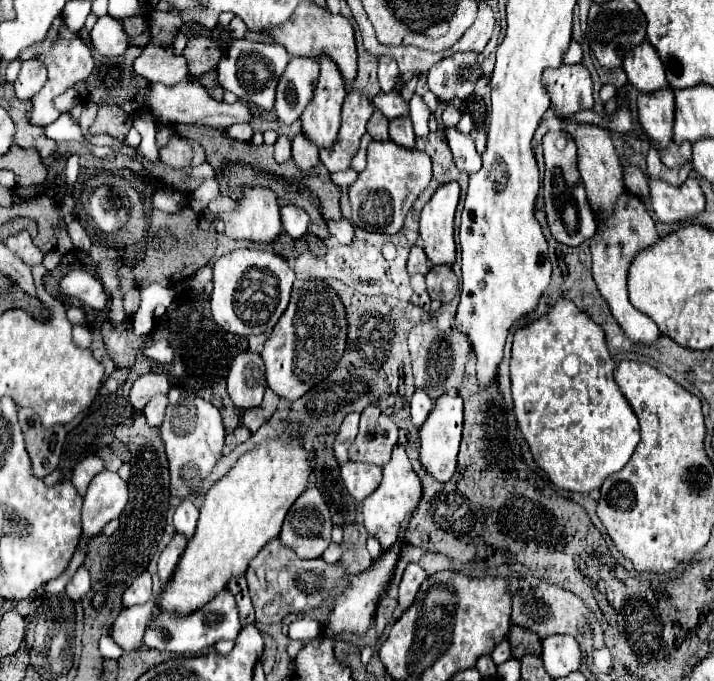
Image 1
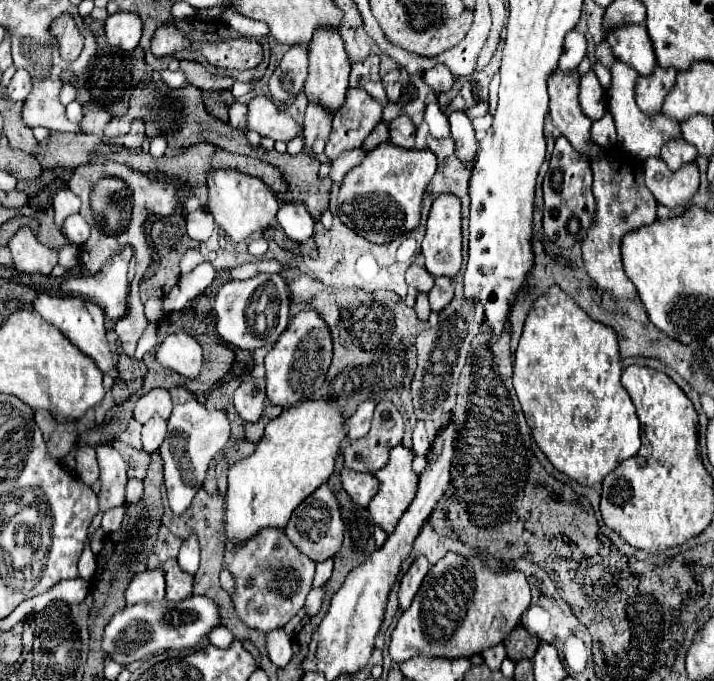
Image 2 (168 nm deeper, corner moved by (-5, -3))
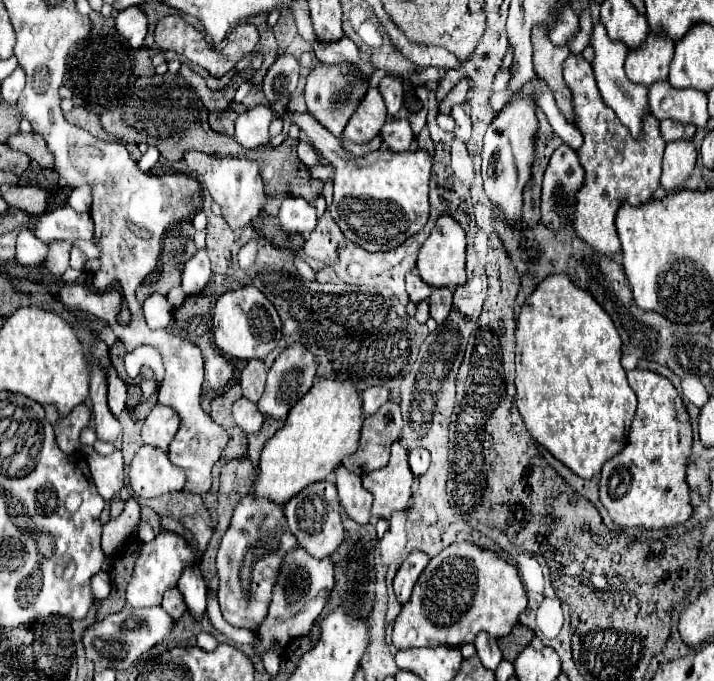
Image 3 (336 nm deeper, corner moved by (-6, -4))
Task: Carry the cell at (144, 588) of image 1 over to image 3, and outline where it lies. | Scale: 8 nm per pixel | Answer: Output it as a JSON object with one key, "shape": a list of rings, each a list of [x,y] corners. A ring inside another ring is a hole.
{"shape":[[[163,530],[155,536],[155,540],[143,544],[143,550],[135,562],[133,576],[127,584],[127,602],[133,608],[147,608],[147,606],[159,606],[163,600],[163,594],[169,588],[177,586],[177,580],[181,576],[181,570],[197,564],[197,558],[189,546],[189,542],[171,530]]]}

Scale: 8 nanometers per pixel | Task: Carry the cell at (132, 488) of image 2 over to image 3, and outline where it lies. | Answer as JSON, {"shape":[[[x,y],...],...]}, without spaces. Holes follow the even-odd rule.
{"shape":[[[129,498],[123,514],[116,518],[110,517],[109,522],[103,526],[101,536],[101,548],[107,556],[117,554],[127,544],[139,516],[141,516],[141,506],[137,504],[137,500]]]}

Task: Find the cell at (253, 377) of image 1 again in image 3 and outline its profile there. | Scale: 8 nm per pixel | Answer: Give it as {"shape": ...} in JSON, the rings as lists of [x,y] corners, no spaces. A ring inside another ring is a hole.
{"shape":[[[239,398],[233,404],[233,420],[245,434],[255,434],[263,426],[263,414],[257,410],[257,404],[253,404],[247,398]]]}

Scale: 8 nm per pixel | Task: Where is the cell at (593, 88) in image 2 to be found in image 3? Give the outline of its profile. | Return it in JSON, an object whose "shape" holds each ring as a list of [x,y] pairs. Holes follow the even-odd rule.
{"shape":[[[569,54],[567,60],[563,62],[563,74],[565,74],[565,82],[571,88],[573,94],[573,124],[581,130],[583,134],[583,144],[577,150],[579,162],[585,170],[585,180],[583,186],[575,192],[575,218],[573,218],[573,226],[577,230],[577,234],[589,242],[597,252],[613,258],[621,248],[619,248],[619,238],[617,238],[617,230],[615,230],[615,214],[621,206],[621,202],[629,202],[631,206],[639,206],[643,202],[647,202],[653,196],[653,190],[659,186],[659,176],[661,176],[661,158],[663,158],[663,150],[665,150],[665,140],[659,132],[659,120],[653,114],[647,114],[647,118],[643,118],[643,132],[639,134],[639,138],[633,138],[629,134],[629,130],[619,122],[619,118],[615,116],[615,112],[603,102],[597,82],[595,82],[595,74],[591,64],[581,56],[581,54]]]}

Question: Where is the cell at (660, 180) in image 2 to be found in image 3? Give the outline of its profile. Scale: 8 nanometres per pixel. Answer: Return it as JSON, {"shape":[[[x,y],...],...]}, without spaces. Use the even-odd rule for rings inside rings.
{"shape":[[[691,140],[669,142],[665,146],[663,174],[661,174],[661,186],[665,188],[665,192],[675,192],[683,186],[683,182],[689,178],[695,166],[695,158],[697,150]]]}

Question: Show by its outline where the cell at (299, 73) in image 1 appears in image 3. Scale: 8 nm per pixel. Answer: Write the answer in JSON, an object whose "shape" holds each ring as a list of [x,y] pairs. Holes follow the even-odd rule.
{"shape":[[[281,54],[263,78],[263,94],[269,100],[269,106],[275,114],[287,106],[289,96],[297,88],[299,80],[299,60],[291,54]]]}

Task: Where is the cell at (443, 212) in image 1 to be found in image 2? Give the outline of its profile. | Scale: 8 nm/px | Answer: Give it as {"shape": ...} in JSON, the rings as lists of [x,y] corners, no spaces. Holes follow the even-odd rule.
{"shape":[[[442,193],[434,199],[430,215],[428,215],[422,251],[424,251],[424,267],[432,275],[454,277],[460,271],[460,265],[462,265],[462,231],[460,231],[460,199],[456,195]]]}

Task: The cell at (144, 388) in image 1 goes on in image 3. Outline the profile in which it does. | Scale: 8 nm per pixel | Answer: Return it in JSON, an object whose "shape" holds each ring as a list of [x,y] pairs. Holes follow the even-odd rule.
{"shape":[[[155,404],[143,424],[141,436],[145,444],[157,446],[167,454],[171,438],[177,434],[177,428],[179,428],[179,416],[175,414],[175,410]]]}

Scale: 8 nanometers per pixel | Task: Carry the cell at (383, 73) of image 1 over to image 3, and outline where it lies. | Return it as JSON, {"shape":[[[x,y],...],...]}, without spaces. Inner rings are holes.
{"shape":[[[385,76],[379,82],[379,92],[387,104],[389,116],[395,116],[403,104],[403,82],[395,76]]]}

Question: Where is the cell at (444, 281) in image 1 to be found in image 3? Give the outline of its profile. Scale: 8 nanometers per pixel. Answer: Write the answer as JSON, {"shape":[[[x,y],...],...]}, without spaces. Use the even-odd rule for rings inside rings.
{"shape":[[[433,288],[429,296],[429,306],[431,306],[431,316],[435,318],[437,324],[443,324],[445,318],[451,312],[451,290],[449,288]]]}

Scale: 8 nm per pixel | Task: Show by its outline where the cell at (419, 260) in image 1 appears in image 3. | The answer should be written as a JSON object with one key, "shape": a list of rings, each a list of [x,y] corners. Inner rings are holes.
{"shape":[[[411,270],[411,272],[407,274],[407,294],[409,294],[409,300],[411,300],[411,302],[419,304],[419,302],[423,302],[423,300],[429,298],[431,286],[427,286],[427,284],[421,280],[421,276],[419,276],[415,270]]]}

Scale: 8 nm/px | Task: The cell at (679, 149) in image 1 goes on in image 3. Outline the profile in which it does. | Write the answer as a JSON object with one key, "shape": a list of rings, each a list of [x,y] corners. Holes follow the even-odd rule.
{"shape":[[[595,22],[593,24],[593,30],[591,30],[591,48],[595,52],[595,58],[593,58],[591,66],[593,66],[595,80],[597,80],[597,86],[601,90],[601,96],[605,100],[605,104],[615,110],[617,118],[637,138],[639,132],[641,132],[643,114],[649,112],[649,102],[647,102],[647,88],[645,86],[639,86],[635,82],[629,82],[629,78],[625,76],[623,64],[625,64],[625,56],[627,56],[627,50],[629,48],[623,46],[621,42],[611,42],[611,38],[607,38],[607,30],[605,30],[605,26],[601,22]]]}

